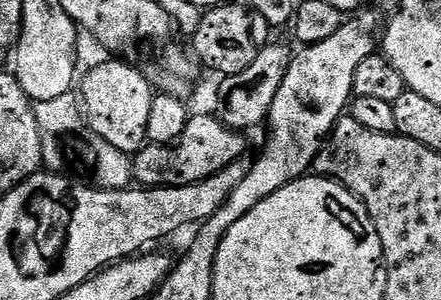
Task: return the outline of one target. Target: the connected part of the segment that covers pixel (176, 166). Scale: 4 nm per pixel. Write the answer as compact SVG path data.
M196 113L172 150L148 144L134 155L134 181L143 188L161 185L188 186L200 182L221 172L221 168L233 164L233 160L244 157L243 138L240 131L232 130L224 122L220 122L218 117L211 115L210 118L207 114Z

